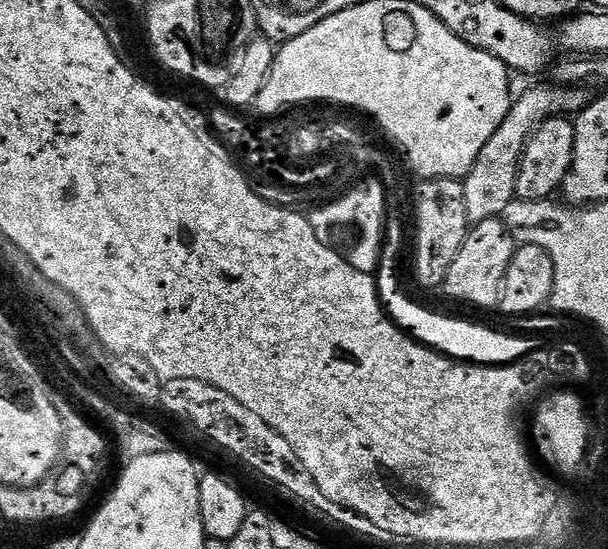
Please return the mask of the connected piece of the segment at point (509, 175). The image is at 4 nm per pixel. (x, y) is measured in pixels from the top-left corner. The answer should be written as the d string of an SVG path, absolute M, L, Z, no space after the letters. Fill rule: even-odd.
M549 83L538 84L535 88L528 89L519 100L517 97L511 103L504 122L500 122L500 130L496 130L496 134L488 138L484 150L480 150L480 158L476 158L472 170L462 180L464 206L471 225L501 217L503 210L516 198L518 163L522 161L522 151L526 149L535 128L553 116L581 112L592 99L591 93L585 92L587 90L585 87Z

